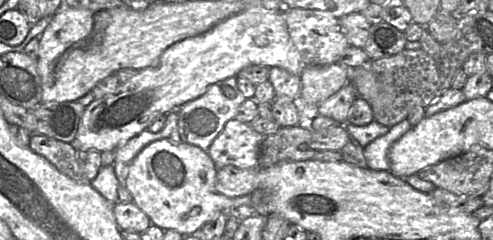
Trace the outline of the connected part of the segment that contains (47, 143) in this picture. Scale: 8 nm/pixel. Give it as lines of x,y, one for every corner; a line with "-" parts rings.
32,134
29,148
36,154
46,158
56,169
77,182
87,182
77,162
74,147
56,139

